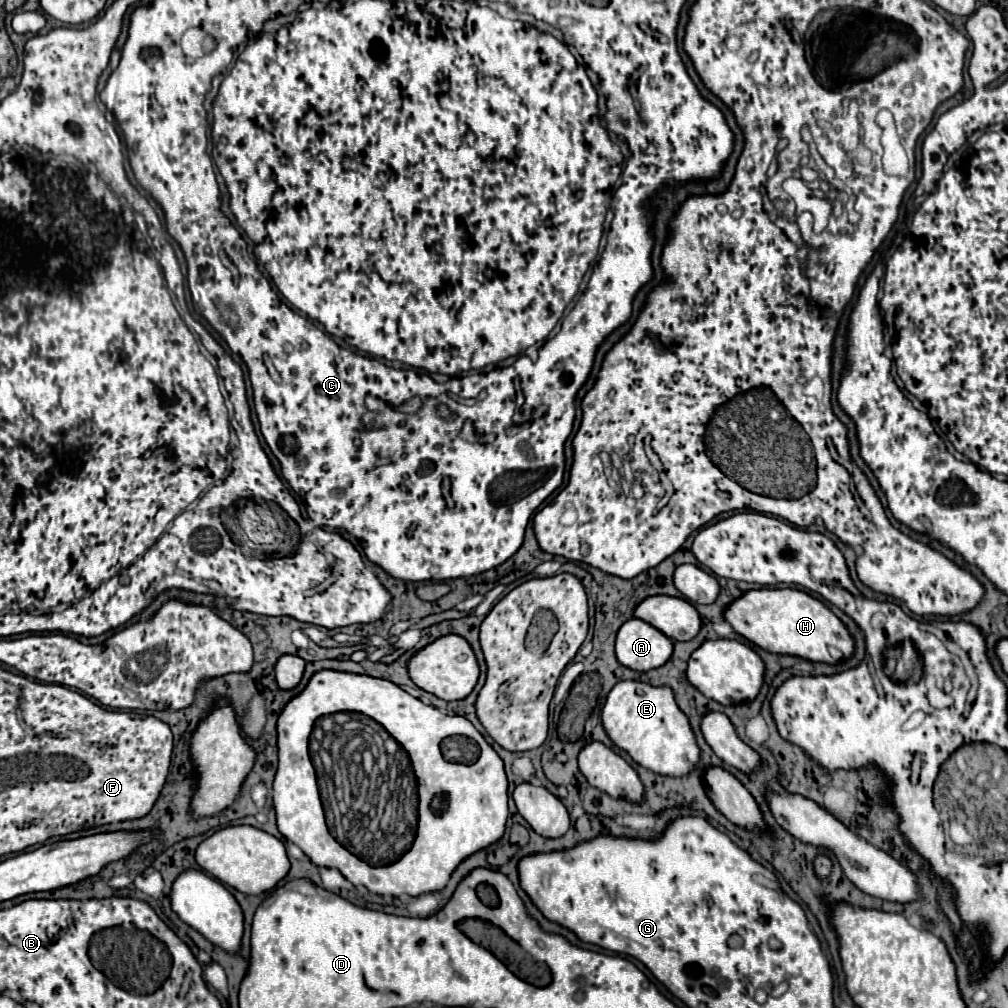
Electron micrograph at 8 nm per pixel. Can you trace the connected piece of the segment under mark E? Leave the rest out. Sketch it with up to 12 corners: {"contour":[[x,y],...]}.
{"contour":[[618,682],[610,740],[660,776],[688,776],[700,748],[674,692]]}

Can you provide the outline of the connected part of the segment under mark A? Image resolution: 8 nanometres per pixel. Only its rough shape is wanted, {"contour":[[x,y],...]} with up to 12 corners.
{"contour":[[644,620],[616,638],[618,662],[636,672],[660,668],[674,642]]}

